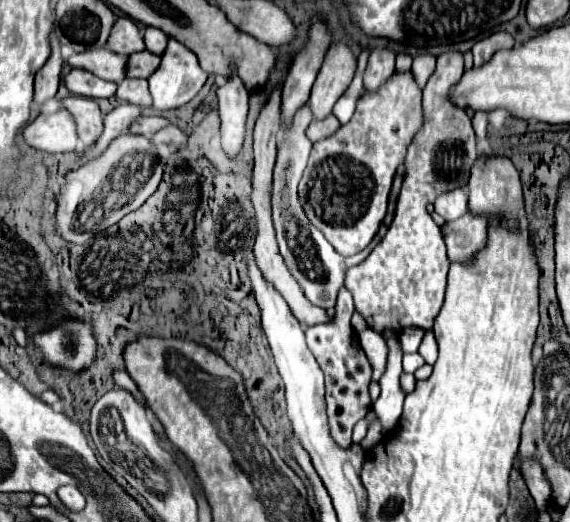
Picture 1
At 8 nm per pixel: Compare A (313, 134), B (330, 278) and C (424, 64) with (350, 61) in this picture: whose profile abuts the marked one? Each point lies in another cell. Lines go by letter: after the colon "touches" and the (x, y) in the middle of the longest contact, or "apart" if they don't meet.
A: touches (322, 118)
B: touches (310, 109)
C: apart

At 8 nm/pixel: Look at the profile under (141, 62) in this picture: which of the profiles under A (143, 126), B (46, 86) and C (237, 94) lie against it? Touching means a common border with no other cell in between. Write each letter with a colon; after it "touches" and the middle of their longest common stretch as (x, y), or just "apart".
A: apart
B: apart
C: apart

